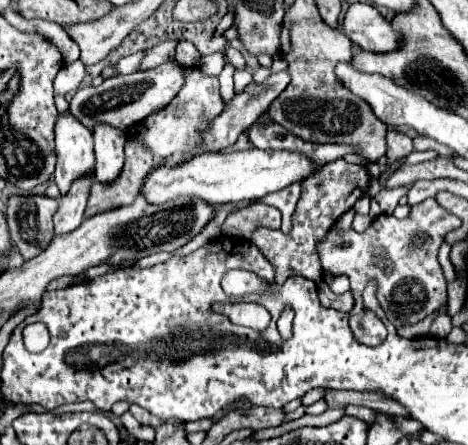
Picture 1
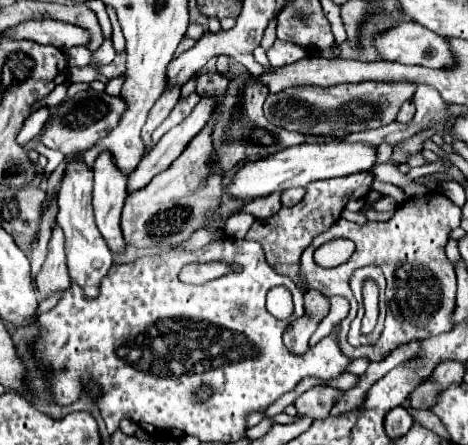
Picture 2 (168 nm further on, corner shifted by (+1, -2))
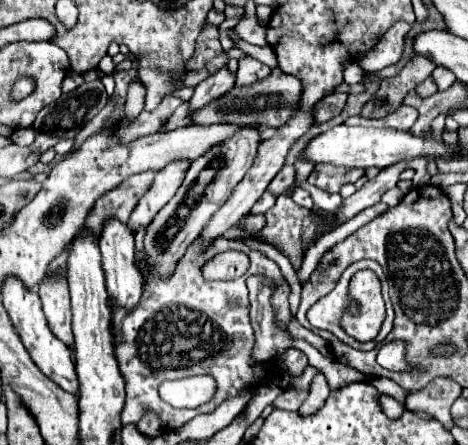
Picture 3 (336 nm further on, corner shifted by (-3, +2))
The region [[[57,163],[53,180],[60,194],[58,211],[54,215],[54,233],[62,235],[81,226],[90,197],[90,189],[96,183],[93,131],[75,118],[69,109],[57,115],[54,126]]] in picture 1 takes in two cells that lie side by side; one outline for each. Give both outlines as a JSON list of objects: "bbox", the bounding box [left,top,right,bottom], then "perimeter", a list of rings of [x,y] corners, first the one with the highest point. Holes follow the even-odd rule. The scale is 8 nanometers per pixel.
[{"bbox":[53,109,95,196],"perimeter":[[[66,109],[57,115],[54,134],[57,163],[53,180],[63,196],[73,180],[95,171],[93,131]]]},{"bbox":[54,173,96,235],"perimeter":[[[95,173],[73,180],[66,194],[60,196],[58,211],[54,215],[54,233],[62,235],[81,226],[90,197],[90,189],[96,183]]]}]

